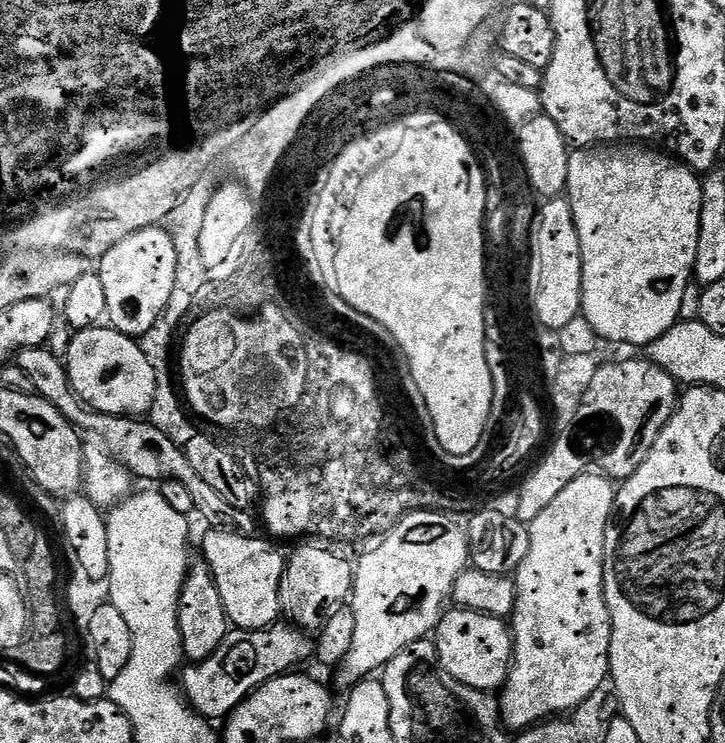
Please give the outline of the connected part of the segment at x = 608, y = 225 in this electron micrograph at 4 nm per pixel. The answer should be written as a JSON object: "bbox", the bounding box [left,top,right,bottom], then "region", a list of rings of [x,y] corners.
{"bbox":[566,146,702,346],"region":[[[584,146],[573,151],[568,158],[570,174],[566,198],[572,203],[574,222],[578,226],[578,242],[582,246],[582,316],[601,341],[613,340],[616,344],[641,344],[647,346],[679,321],[682,296],[693,279],[694,254],[698,250],[698,218],[702,214],[702,180],[687,164],[652,146]]]}

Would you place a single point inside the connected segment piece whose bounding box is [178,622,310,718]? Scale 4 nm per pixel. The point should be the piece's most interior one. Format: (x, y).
(216, 686)

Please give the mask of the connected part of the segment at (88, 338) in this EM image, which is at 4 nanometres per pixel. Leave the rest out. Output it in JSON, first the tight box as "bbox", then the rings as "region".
{"bbox":[66,326,156,418],"region":[[[111,326],[82,328],[73,336],[76,337],[68,344],[66,367],[70,386],[77,392],[80,399],[96,412],[105,412],[111,416],[140,418],[148,414],[154,402],[156,378],[154,367],[147,362],[146,354],[143,353],[139,343],[133,337],[122,334]]]}

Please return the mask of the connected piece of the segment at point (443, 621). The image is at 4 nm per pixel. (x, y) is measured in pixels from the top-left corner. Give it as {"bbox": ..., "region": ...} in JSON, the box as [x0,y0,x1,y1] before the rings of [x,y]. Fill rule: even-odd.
{"bbox":[434,606,514,692],"region":[[[459,606],[453,607],[451,610],[453,612],[445,611],[441,615],[440,623],[434,629],[436,653],[445,676],[455,680],[457,685],[463,687],[465,684],[468,688],[481,688],[484,692],[490,691],[491,688],[499,689],[508,679],[508,669],[512,663],[514,651],[509,625],[501,617],[487,616],[485,612],[475,612]]]}

